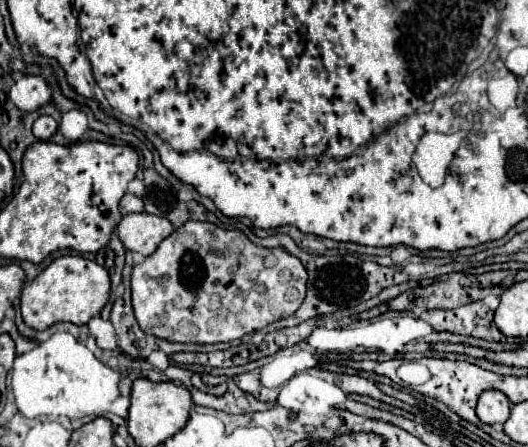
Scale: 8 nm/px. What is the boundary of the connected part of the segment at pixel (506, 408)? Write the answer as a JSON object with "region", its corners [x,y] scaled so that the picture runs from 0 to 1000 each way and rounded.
{"region":[[[919,875],[907,888],[903,902],[903,933],[911,946],[934,951],[934,946],[956,946],[968,919],[968,897],[945,879],[945,875]]]}

